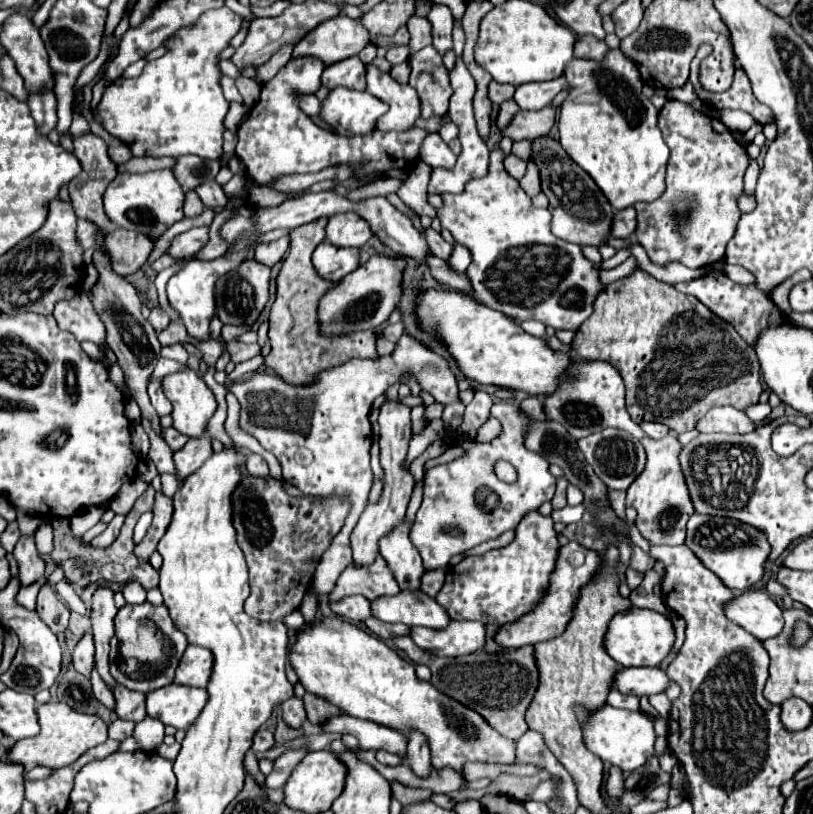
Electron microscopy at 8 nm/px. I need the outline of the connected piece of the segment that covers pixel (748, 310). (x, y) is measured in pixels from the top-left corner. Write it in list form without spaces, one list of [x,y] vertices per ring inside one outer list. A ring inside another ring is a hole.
[[[709,270],[707,274],[691,280],[691,282],[681,282],[675,284],[675,288],[683,294],[691,294],[695,296],[699,302],[703,302],[713,314],[717,314],[719,318],[723,318],[725,322],[733,324],[735,330],[745,338],[745,342],[749,342],[751,346],[757,344],[759,336],[763,330],[773,328],[773,326],[783,326],[785,320],[789,320],[777,306],[775,302],[769,298],[769,294],[765,294],[765,290],[757,288],[757,284],[749,284],[749,286],[741,286],[733,280],[727,278],[727,274],[723,270]]]

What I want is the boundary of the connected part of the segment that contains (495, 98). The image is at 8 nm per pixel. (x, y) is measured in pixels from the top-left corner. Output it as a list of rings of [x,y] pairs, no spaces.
[[[492,80],[488,86],[488,96],[494,105],[500,105],[506,100],[512,99],[515,87],[511,84],[501,84]]]

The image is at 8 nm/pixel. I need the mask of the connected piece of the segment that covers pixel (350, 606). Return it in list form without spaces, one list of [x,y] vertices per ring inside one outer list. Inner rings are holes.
[[[345,596],[339,602],[329,602],[331,610],[339,616],[345,616],[355,622],[363,622],[371,616],[371,608],[365,596]]]

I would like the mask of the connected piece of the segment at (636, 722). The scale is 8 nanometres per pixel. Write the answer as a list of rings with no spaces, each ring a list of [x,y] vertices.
[[[603,704],[597,710],[587,710],[585,706],[575,706],[575,712],[577,712],[577,718],[583,728],[583,742],[585,742],[587,750],[597,754],[603,762],[615,764],[625,772],[633,772],[651,758],[653,744],[655,744],[655,732],[653,732],[653,722],[643,712],[621,710],[621,708],[613,708],[609,704]]]

